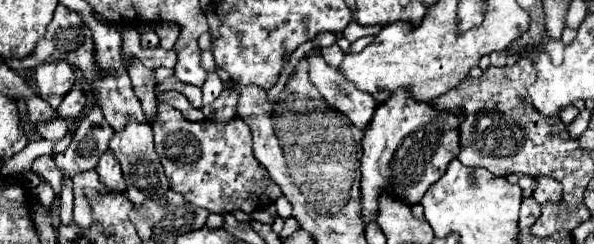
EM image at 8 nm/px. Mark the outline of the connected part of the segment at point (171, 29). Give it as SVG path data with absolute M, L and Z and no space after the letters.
M159 23L155 27L155 33L161 39L161 47L173 49L173 45L175 45L175 41L179 37L179 27L177 27L177 23Z

